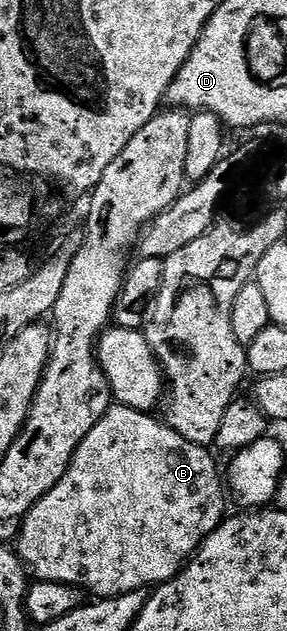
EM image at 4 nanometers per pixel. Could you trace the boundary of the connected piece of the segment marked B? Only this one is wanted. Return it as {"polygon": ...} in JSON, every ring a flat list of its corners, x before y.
{"polygon":[[111,404,108,408,108,412,104,412,104,416,100,416,100,420,96,424,96,428,92,428,92,432,88,432,88,436,84,436,84,440,80,444,80,448,76,448,76,452,72,456,72,464,68,468,68,472,64,472,64,476,60,480,60,484,56,484,56,488,52,488,52,492,48,492,42,497,38,503,36,503,31,510,28,511,26,517,22,519,22,531,18,533,16,539,16,553,19,558,22,559,27,571,35,579,43,582,59,582,60,584,68,584,69,586,77,586,79,590,85,592,87,595,93,596,95,599,101,600,103,598,119,598,122,594,128,592,136,592,137,590,146,590,147,588,157,588,162,585,163,582,167,582,169,578,175,578,177,574,182,570,182,567,193,558,195,552,202,547,202,541,206,539,211,532,219,524,221,524,227,517,228,511,226,511,226,498,228,502,228,494,224,489,224,474,218,471,218,462,210,455,211,451,207,447,200,444,192,444,192,440,184,440,184,436,180,436,171,426,167,426,165,421,154,419,153,413,145,410,133,410,127,406,120,406,117,404]]}

